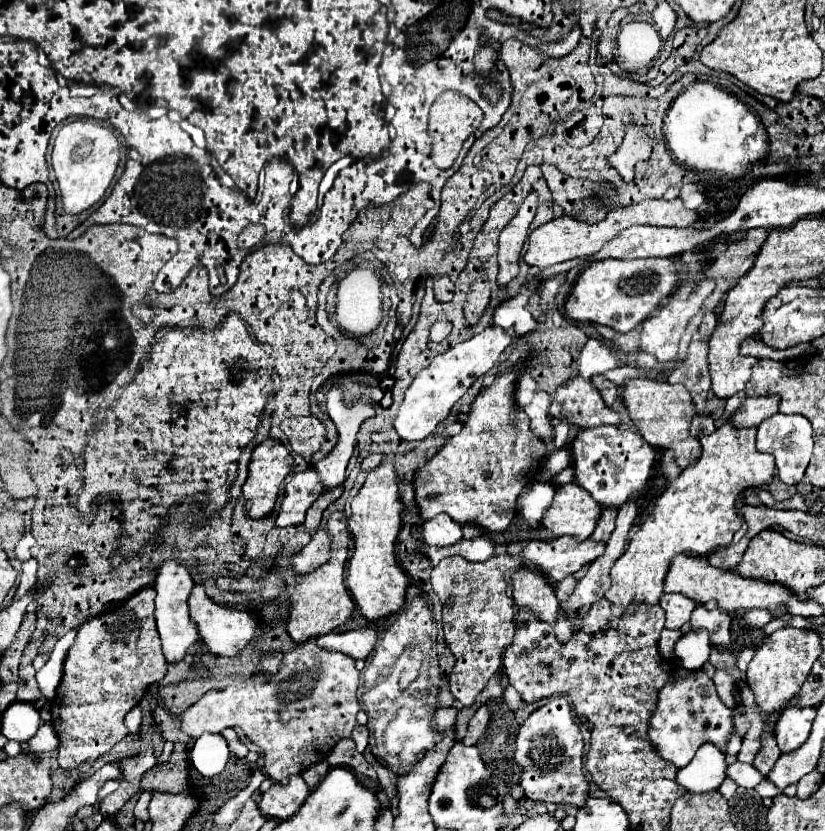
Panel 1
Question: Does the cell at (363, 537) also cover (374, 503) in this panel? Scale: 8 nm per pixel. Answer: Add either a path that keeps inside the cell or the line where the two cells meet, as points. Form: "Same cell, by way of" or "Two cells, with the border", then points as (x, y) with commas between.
Same cell, by way of (370, 520)

